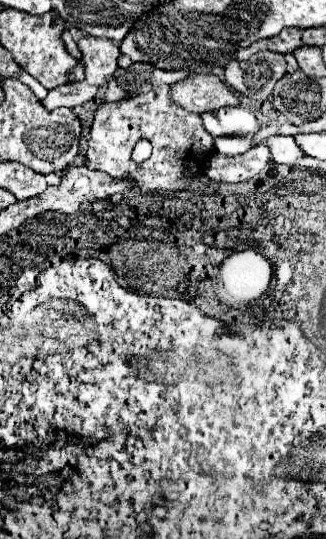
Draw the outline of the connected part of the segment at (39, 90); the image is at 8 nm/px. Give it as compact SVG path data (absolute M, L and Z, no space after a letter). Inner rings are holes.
M20 73L16 76L16 78L27 85L40 100L47 96L48 90L28 73Z

